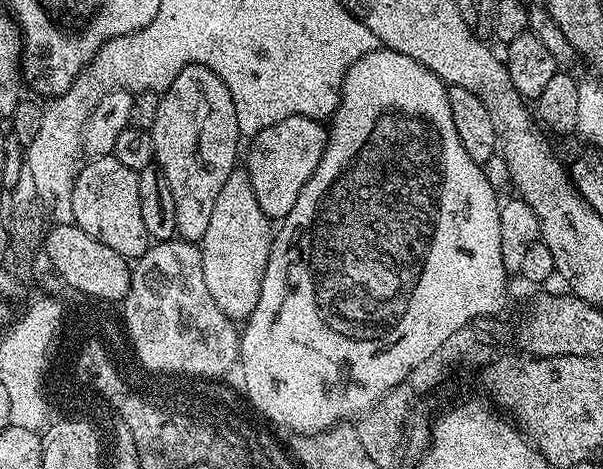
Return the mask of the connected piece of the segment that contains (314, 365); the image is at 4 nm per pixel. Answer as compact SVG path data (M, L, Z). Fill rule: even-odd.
M377 49L366 53L348 70L344 83L340 87L340 103L336 107L336 112L330 116L328 144L322 153L322 161L318 161L318 169L314 169L310 181L306 181L298 201L294 201L294 209L290 209L290 213L282 220L278 230L275 232L272 248L270 249L270 257L266 265L266 273L262 277L262 293L258 297L258 305L254 309L253 316L250 317L248 331L244 333L244 340L241 345L244 383L247 385L252 399L256 399L256 407L264 407L264 411L268 411L268 415L272 416L272 419L280 419L280 423L286 423L287 427L300 427L300 431L312 431L312 427L324 427L335 422L346 423L359 420L360 416L365 415L384 394L401 386L407 380L408 374L414 365L421 364L426 357L431 356L437 350L438 345L455 330L476 317L482 317L483 315L496 317L501 314L499 311L508 303L508 279L510 279L510 272L502 265L501 200L499 198L496 199L496 191L492 188L491 181L484 176L484 170L485 168L481 164L475 163L470 158L466 153L466 149L462 149L462 141L458 141L458 129L454 129L454 113L450 113L448 87L444 80L439 79L430 69L426 69L418 61L414 61L397 51Z

